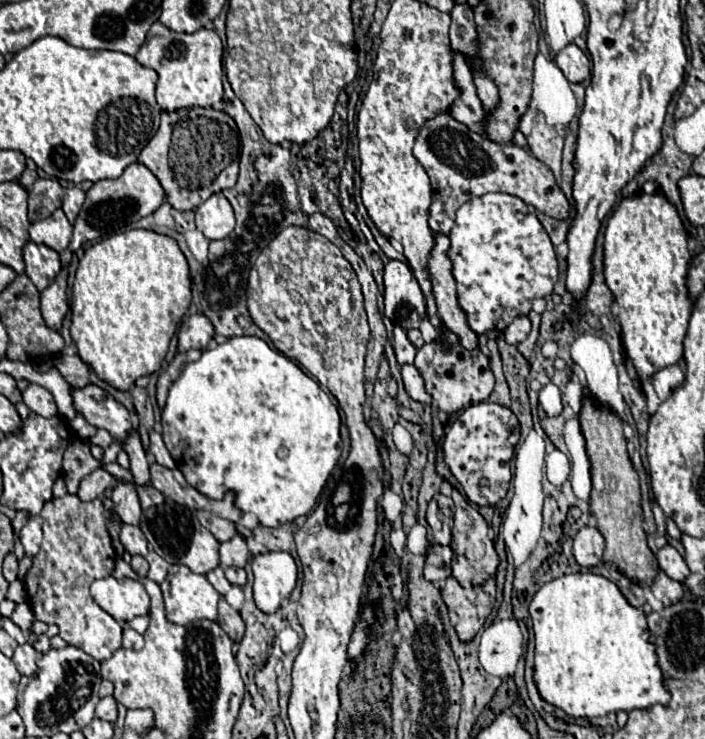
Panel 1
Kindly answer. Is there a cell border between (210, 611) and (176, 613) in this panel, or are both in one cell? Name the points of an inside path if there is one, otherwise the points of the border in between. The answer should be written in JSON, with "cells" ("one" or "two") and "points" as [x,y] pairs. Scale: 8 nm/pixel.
{"cells":"one","points":[[178,615]]}

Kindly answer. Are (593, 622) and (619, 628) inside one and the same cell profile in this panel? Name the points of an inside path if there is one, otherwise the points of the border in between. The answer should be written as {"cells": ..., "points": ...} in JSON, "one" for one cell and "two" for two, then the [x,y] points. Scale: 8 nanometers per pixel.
{"cells":"one","points":[[606,622]]}

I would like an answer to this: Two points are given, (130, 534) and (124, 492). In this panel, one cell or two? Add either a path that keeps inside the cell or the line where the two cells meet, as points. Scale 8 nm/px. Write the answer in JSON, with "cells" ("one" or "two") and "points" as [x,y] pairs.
{"cells":"two","points":[[113,506],[123,522],[131,525],[139,525]]}

